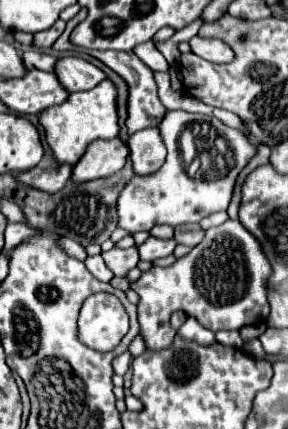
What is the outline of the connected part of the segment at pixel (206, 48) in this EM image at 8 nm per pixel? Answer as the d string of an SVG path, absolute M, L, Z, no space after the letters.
M195 35L189 43L191 43L191 51L195 55L199 55L207 61L213 61L213 63L229 63L235 57L233 49L219 39L203 39L203 37Z

